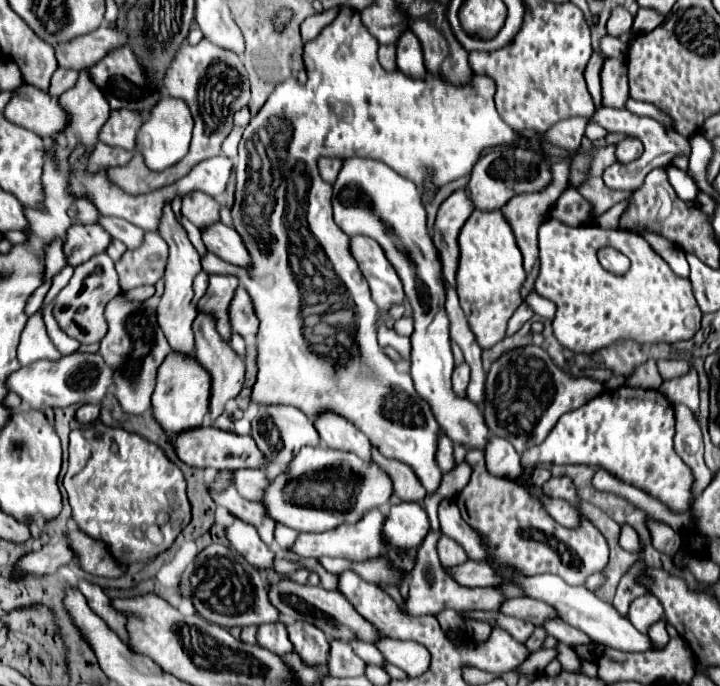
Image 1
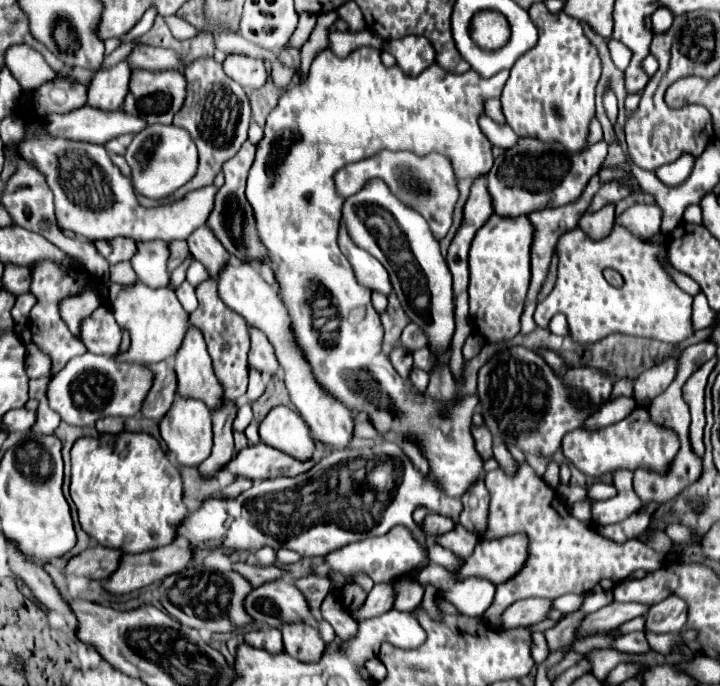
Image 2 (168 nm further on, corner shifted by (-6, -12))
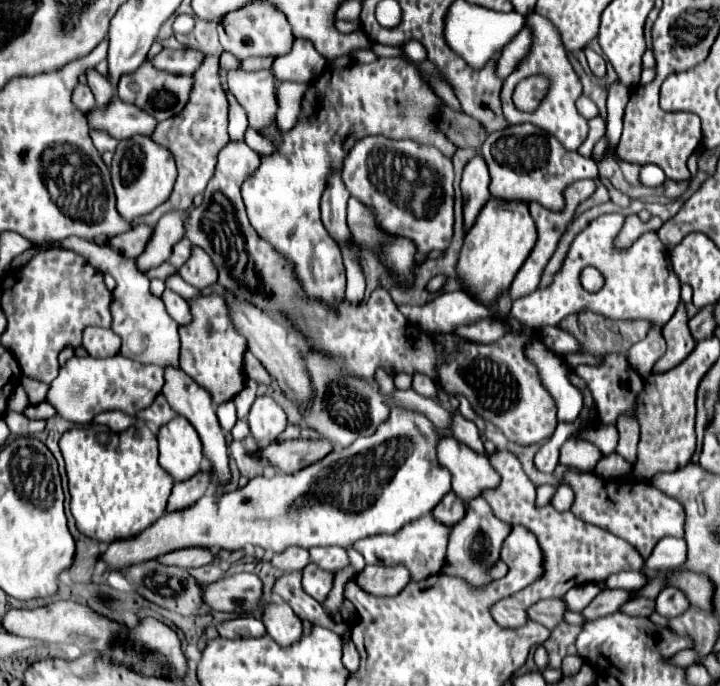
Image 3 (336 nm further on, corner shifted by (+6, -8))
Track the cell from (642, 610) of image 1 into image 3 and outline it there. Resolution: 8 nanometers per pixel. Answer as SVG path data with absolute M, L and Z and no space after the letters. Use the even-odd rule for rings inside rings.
M674 586L664 588L656 598L656 612L666 616L666 618L680 616L682 612L688 610L688 606L690 606L690 602L684 596L684 592L680 588L674 588Z

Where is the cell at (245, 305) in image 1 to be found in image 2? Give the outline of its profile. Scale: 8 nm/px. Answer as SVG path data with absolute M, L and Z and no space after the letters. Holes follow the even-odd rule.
M248 328L248 330L250 330L250 352L248 352L250 366L260 372L274 374L278 364L270 340L264 336L264 332L256 332L256 328Z

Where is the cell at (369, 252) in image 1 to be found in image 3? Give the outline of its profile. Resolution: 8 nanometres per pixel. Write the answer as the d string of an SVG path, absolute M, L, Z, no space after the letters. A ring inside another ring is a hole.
M340 170L332 172L328 178L326 190L322 194L322 222L328 228L330 236L342 244L350 236L350 228L346 224L346 202L350 194L344 188L344 182L340 178Z

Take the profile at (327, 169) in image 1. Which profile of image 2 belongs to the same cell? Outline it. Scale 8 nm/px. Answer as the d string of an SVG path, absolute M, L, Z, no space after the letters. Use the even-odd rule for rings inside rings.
M382 150L372 158L352 162L352 164L340 168L334 176L334 182L336 182L336 190L340 192L340 196L346 198L346 196L356 194L366 184L366 180L370 180L370 178L382 178L402 202L414 206L428 220L430 230L434 232L434 236L438 240L446 236L446 232L452 224L452 210L454 210L454 204L458 200L456 178L454 178L452 166L450 166L446 156L428 154L428 156L420 158L412 152Z

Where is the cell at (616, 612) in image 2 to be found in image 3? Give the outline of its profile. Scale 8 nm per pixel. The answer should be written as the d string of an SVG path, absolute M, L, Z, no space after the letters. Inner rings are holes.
M636 596L634 600L630 600L628 604L624 604L622 612L630 614L630 616L650 616L654 612L654 600L644 598L644 596Z

